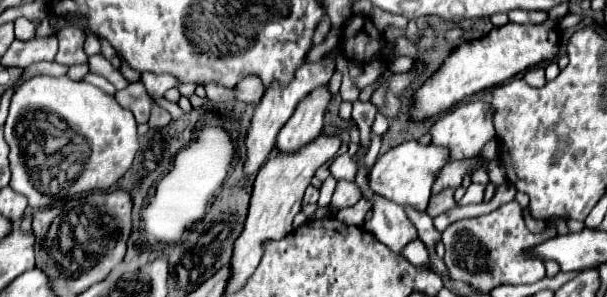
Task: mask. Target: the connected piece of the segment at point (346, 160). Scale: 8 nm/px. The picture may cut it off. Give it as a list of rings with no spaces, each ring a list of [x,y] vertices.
[[[343,153],[339,155],[333,165],[331,165],[331,175],[339,181],[339,179],[347,179],[347,181],[353,181],[355,179],[355,173],[357,173],[357,167],[355,163],[351,161],[349,153]]]

